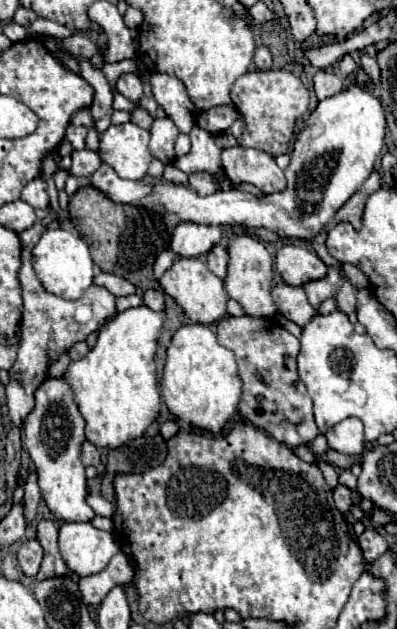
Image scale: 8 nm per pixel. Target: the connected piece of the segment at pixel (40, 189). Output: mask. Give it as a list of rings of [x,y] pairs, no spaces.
[[[34,178],[30,180],[24,188],[20,198],[24,202],[28,202],[32,208],[36,210],[46,210],[48,208],[48,190],[46,190],[46,182],[42,178]]]

